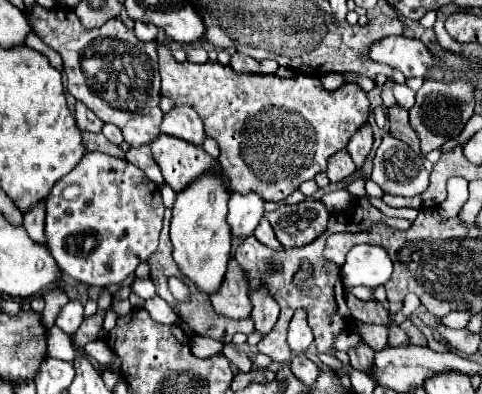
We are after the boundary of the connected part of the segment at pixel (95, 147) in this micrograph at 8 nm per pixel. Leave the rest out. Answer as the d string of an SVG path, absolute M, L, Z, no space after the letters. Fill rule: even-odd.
M82 133L82 143L86 151L104 151L108 155L116 155L116 157L124 157L124 153L120 151L118 145L110 143L102 133Z

